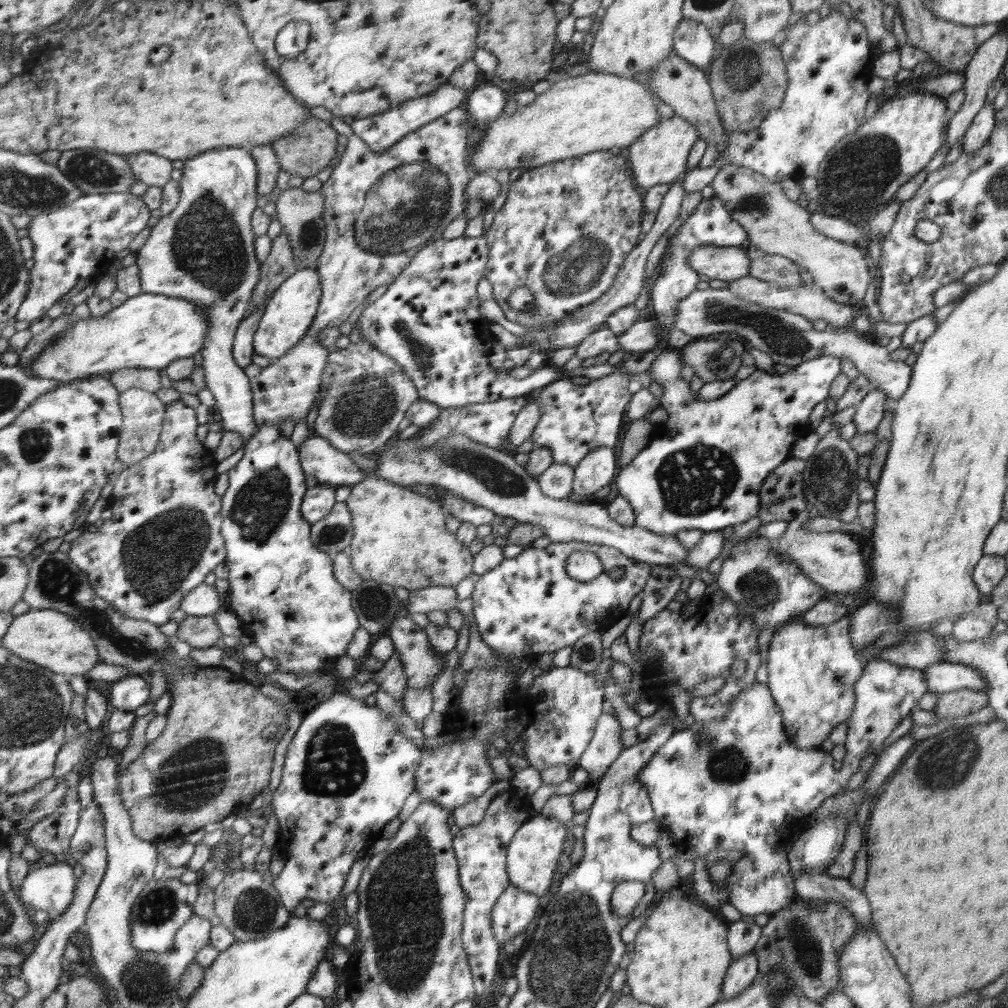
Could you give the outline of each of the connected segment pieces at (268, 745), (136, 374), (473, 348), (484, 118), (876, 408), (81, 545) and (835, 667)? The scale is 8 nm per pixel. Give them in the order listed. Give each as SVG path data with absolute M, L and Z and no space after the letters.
M174 651L165 654L159 668L166 674L165 682L171 686L173 704L168 712L169 723L162 736L145 748L136 761L129 765L119 778L121 795L133 816L136 836L157 843L183 838L212 822L226 820L232 814L247 811L246 806L260 794L270 780L270 768L276 742L262 738L262 730L272 724L272 716L280 716L281 704L262 694L258 685L244 678L243 674L230 672L222 665L175 667L178 656Z
M126 368L111 374L110 378L122 392L133 388L141 388L157 393L162 388L161 369Z
M466 235L450 240L443 237L430 240L414 255L406 269L388 285L386 292L365 307L356 322L360 338L369 340L374 348L386 353L386 356L404 368L405 375L409 376L414 388L417 388L419 398L437 404L442 409L528 395L532 390L543 388L565 374L563 368L554 367L548 362L522 379L508 376L506 370L498 372L488 366L488 326L491 324L482 322L482 315L478 312L480 300L476 296L476 284L484 276L484 266L489 262L489 246L486 246L486 241L485 236L474 238Z
M483 83L473 88L466 97L469 114L476 124L488 124L502 115L507 100L500 87Z
M870 389L868 394L857 404L853 422L856 424L857 433L864 434L876 430L885 411L887 396L883 390Z
M181 400L168 406L158 448L140 464L121 471L119 479L110 488L113 517L106 520L98 532L85 532L72 543L70 558L87 573L98 596L112 602L126 617L160 626L168 624L186 597L228 559L227 542L223 536L223 498L216 494L220 461L216 460L216 452L206 449L200 442L198 428L196 408Z
M802 618L792 619L789 623L786 623L784 627L779 628L770 641L768 657L766 666L768 668L768 685L770 692L773 693L773 699L781 708L781 716L785 718L785 727L789 734L789 741L798 749L815 749L816 747L829 742L829 732L839 722L846 722L853 714L854 703L856 703L856 692L854 687L856 682L864 674L865 668L862 668L864 664L856 658L856 652L852 650L853 646L850 646L850 639L848 638L848 622L833 622L829 625L818 625L813 627L812 625L806 625Z

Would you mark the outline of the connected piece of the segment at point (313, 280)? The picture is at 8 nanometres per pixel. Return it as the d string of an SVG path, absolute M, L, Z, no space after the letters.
M306 268L294 271L267 301L267 307L253 338L253 349L256 354L274 360L288 354L297 343L300 343L317 316L316 308L319 308L321 291L321 277L317 270Z

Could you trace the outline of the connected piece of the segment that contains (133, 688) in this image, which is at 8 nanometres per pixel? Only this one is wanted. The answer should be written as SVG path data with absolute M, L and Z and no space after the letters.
M134 674L113 684L110 703L113 709L135 711L150 702L152 686L147 675Z

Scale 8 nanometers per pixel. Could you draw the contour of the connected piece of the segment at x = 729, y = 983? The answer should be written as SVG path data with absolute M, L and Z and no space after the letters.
M752 952L740 956L726 972L722 998L729 999L748 990L759 975L757 957Z

